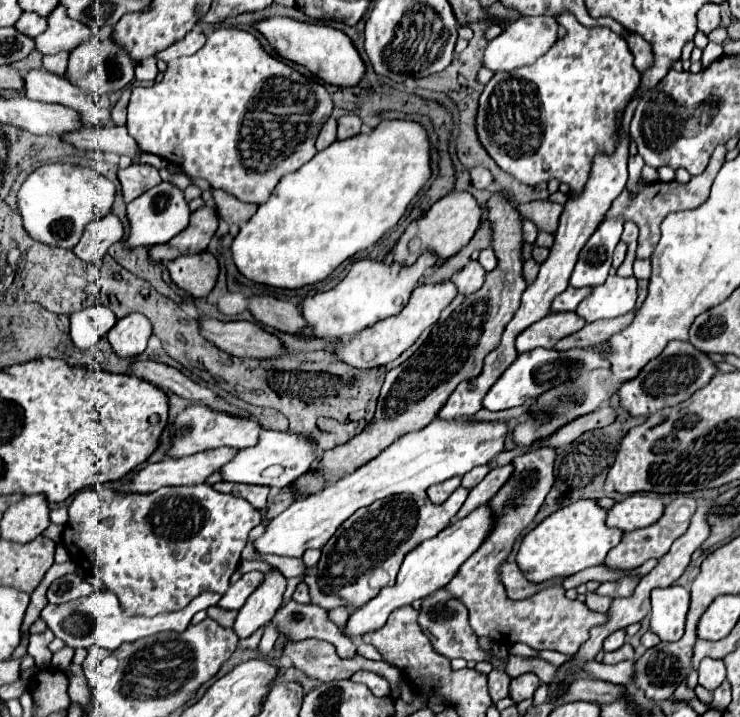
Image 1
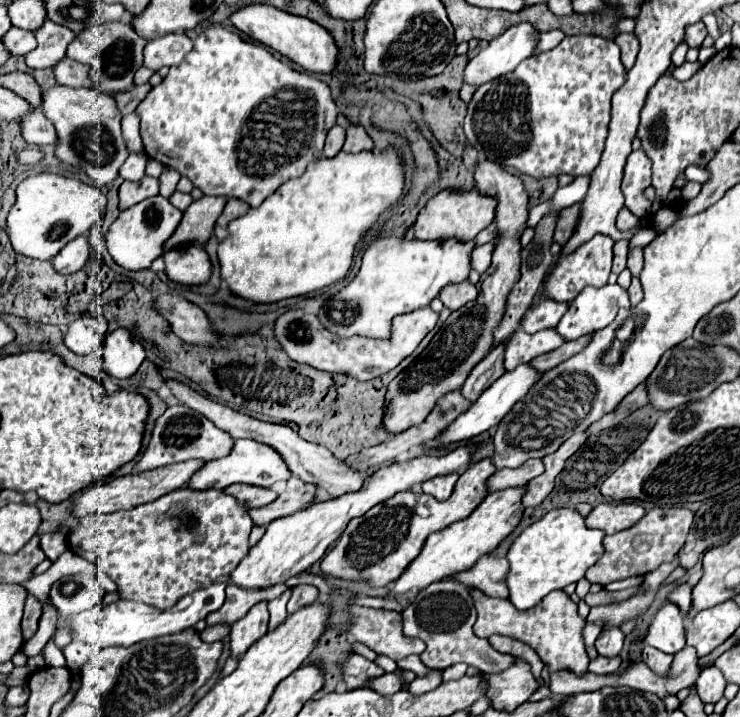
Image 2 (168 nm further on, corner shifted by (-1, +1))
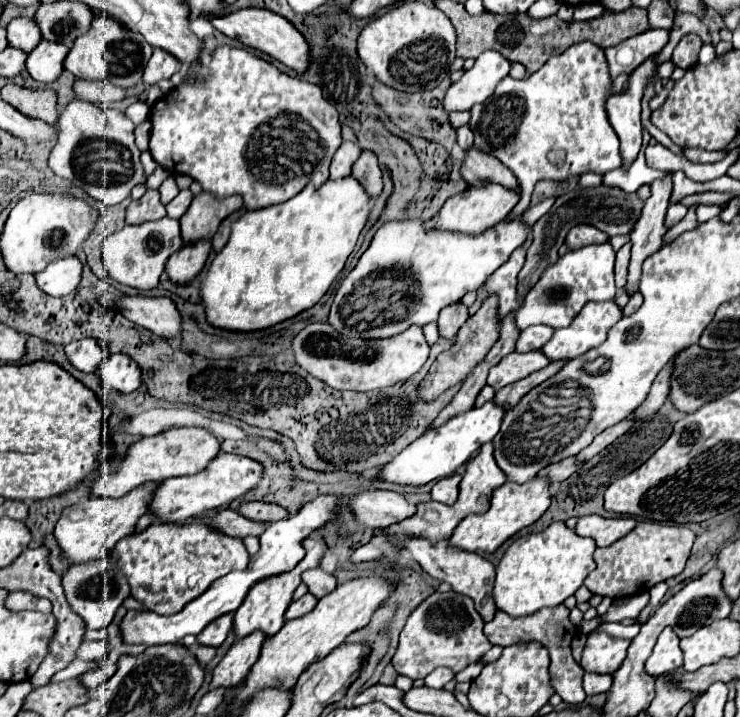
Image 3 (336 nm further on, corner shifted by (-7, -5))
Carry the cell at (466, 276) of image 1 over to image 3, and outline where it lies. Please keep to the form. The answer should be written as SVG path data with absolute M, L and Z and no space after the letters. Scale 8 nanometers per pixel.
M462 301L444 307L444 311L440 311L440 317L438 317L440 335L446 339L452 339L458 333L458 329L466 323L468 317L470 317L468 307Z

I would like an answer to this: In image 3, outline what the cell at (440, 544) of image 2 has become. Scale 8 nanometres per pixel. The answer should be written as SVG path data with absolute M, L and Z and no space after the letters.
M534 477L522 485L506 481L502 487L498 487L492 495L492 505L486 513L470 515L466 517L448 539L450 547L470 551L470 553L494 553L506 539L510 539L520 529L532 525L550 505L550 481L544 477Z

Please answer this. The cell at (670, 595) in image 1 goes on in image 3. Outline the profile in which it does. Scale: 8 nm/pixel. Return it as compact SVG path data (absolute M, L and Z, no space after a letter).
M666 627L660 633L658 643L654 645L650 659L646 661L646 671L652 677L672 673L676 667L682 665L682 649L678 643L680 643L680 637L672 631L672 627Z

